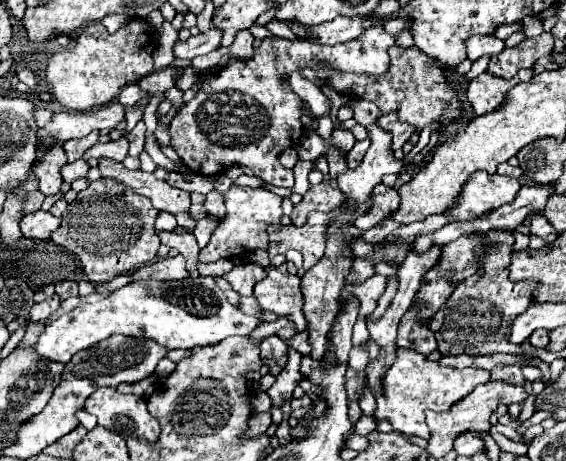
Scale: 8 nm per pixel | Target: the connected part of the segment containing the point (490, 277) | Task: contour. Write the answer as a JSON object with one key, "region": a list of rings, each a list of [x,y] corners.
{"region":[[[490,230],[488,240],[496,246],[480,260],[478,272],[466,282],[458,284],[452,292],[452,302],[448,300],[434,316],[432,330],[438,340],[438,350],[442,354],[522,354],[520,346],[508,342],[510,326],[518,314],[522,314],[532,300],[532,290],[536,288],[534,280],[528,282],[510,282],[508,266],[512,254],[512,232],[508,230]]]}

